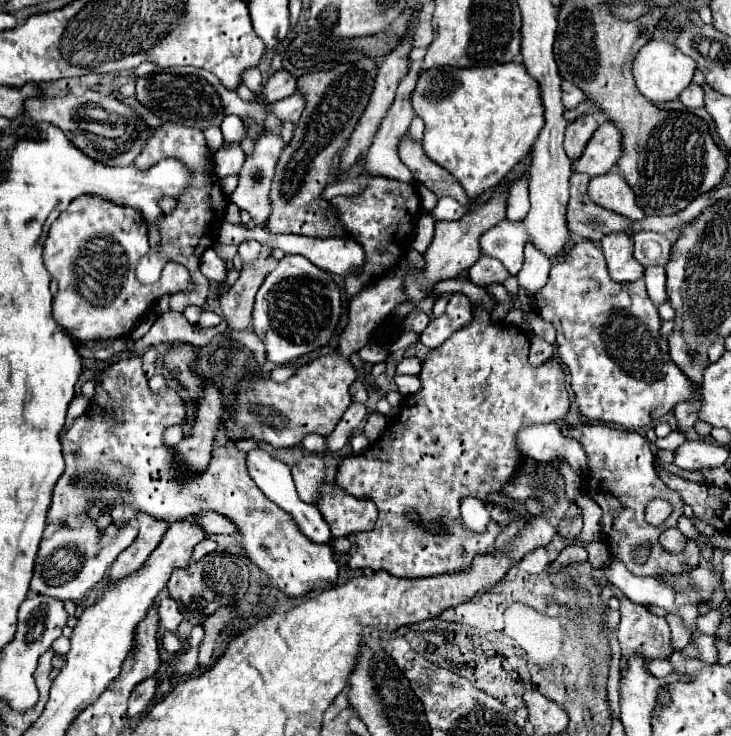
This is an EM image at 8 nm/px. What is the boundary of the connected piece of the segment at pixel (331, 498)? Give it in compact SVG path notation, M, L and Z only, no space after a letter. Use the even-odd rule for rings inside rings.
M324 482L322 496L316 500L316 508L322 512L322 518L328 522L332 536L348 536L352 532L370 530L376 524L378 510L372 500L354 498L336 484Z

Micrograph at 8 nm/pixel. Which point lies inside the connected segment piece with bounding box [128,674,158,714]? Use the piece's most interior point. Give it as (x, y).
(143, 693)

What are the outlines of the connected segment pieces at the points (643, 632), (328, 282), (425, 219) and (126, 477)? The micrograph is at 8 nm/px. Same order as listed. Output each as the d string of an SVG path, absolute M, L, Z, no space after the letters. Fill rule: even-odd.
M602 574L594 578L596 584L608 586L616 598L620 598L620 626L618 640L622 646L622 660L632 652L640 652L644 658L666 658L670 652L670 628L666 618L658 618L646 610L646 606L630 602L610 580Z
M284 256L258 290L252 330L264 342L266 358L280 366L328 344L342 310L340 288L328 272L316 268L302 256Z
M424 214L420 218L420 222L416 224L416 231L411 247L418 252L426 252L426 248L430 246L430 240L434 236L434 220L430 214Z
M126 358L108 366L96 380L96 396L92 400L88 414L76 418L72 428L60 437L66 467L54 488L48 520L50 522L58 518L66 520L70 516L78 516L82 520L86 516L86 510L94 504L96 498L102 498L106 506L112 506L110 514L112 514L112 522L116 524L124 524L126 520L132 520L136 512L146 512L158 520L174 522L174 520L190 518L194 514L202 514L206 510L214 510L236 524L242 536L244 556L252 560L262 572L266 572L268 578L286 596L306 596L310 592L320 592L324 588L334 586L338 576L338 564L334 560L330 546L314 544L312 540L308 540L298 530L294 518L260 492L260 488L254 484L254 480L248 474L246 452L244 452L244 470L242 470L242 450L228 444L224 448L218 448L212 454L210 466L204 474L186 476L184 480L184 476L176 472L172 450L162 444L162 434L168 426L180 424L184 416L186 416L186 406L176 390L168 388L156 394L148 390L148 380L142 374L140 358Z

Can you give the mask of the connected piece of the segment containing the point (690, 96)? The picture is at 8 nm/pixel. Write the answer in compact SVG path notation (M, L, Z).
M690 84L682 94L680 102L687 108L700 108L704 106L704 90L698 84Z

